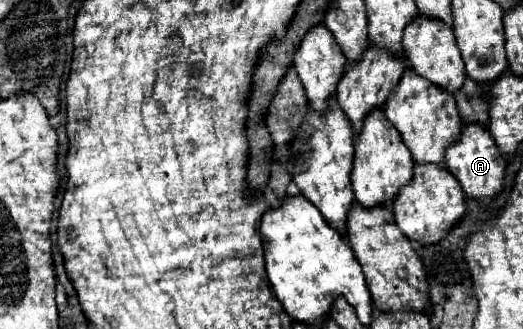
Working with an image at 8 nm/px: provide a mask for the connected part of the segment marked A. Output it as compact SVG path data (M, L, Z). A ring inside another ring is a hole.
M464 123L460 137L446 149L446 167L458 179L468 197L490 201L502 189L506 159L496 149L496 143L486 127L478 123Z

